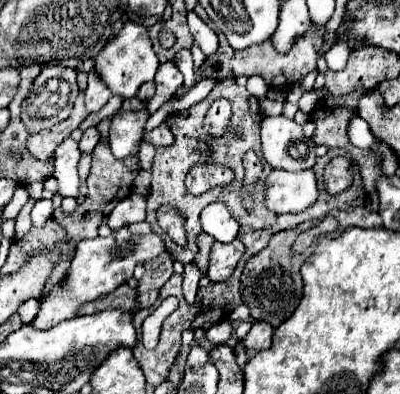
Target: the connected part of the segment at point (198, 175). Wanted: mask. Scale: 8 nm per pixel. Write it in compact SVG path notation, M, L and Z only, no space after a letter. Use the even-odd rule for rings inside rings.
M196 165L186 175L186 191L192 195L202 195L208 189L220 185L220 173L230 173L230 183L234 173L222 165Z

